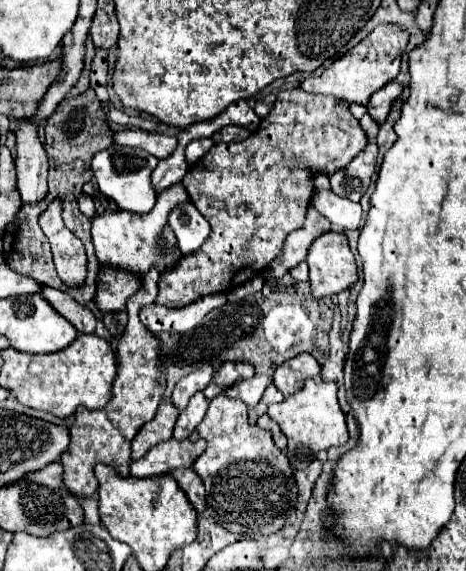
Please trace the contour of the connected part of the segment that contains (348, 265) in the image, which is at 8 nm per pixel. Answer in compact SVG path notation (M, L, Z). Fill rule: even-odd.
M337 231L319 235L307 255L311 293L315 299L337 295L351 289L357 281L355 257L349 251L347 237Z

